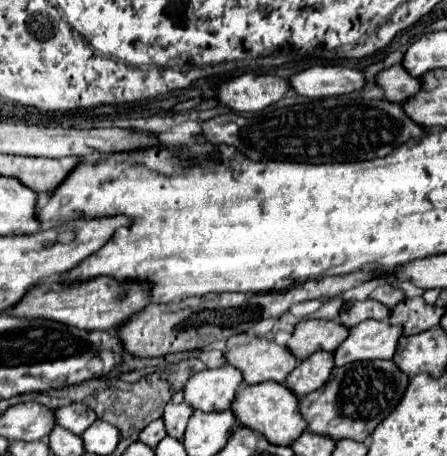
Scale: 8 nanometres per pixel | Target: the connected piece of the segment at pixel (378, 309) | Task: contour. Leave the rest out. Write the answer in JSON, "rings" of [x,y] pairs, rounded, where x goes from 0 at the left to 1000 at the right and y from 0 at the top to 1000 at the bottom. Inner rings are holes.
{"rings":[[[830,654],[812,658],[812,662],[808,658],[776,658],[767,680],[763,680],[763,689],[758,689],[758,706],[767,715],[776,715],[776,719],[790,719],[803,706],[826,702],[826,697],[834,697],[834,702],[866,702],[870,684],[875,680],[866,671],[857,671],[852,662],[830,658]]]}

